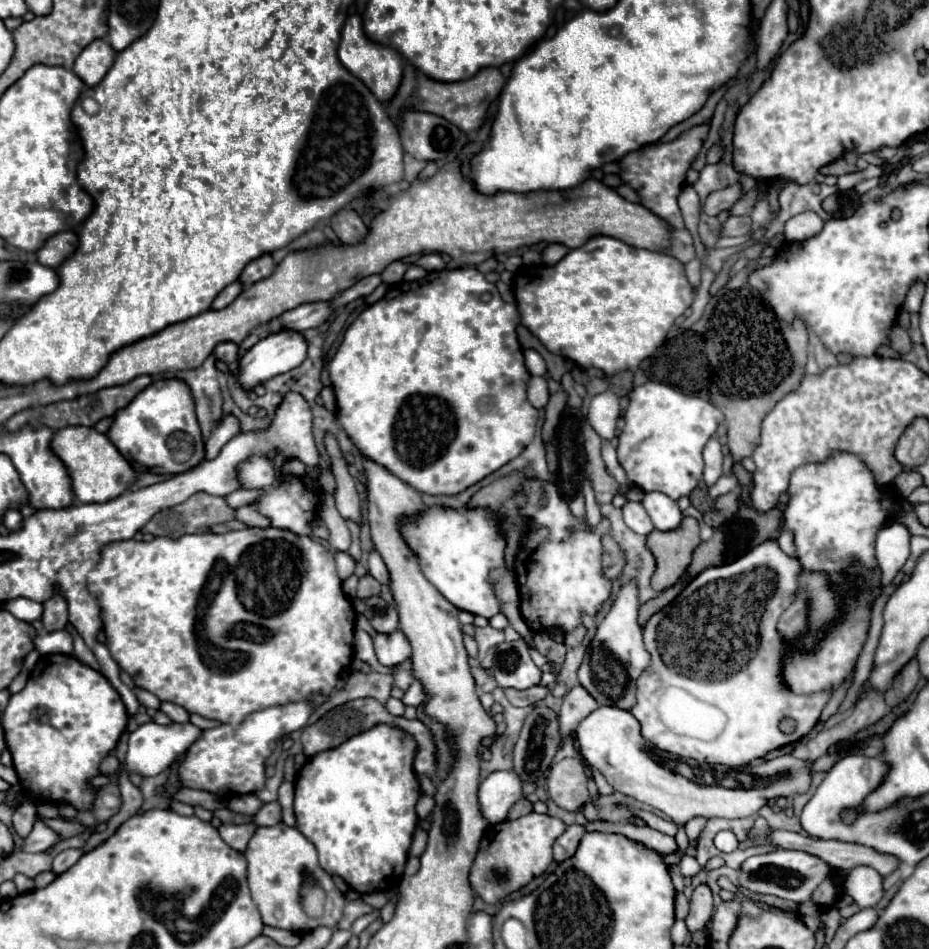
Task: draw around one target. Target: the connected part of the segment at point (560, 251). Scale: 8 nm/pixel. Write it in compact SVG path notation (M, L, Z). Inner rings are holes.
M557 243L547 245L547 249L543 251L543 263L545 265L555 265L559 259L563 259L567 255L567 251L569 249L565 245L557 245Z

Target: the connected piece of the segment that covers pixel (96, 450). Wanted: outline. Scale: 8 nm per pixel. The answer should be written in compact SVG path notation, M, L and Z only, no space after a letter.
M63 427L53 431L51 451L63 461L71 477L71 491L79 503L105 503L121 495L135 479L135 471L121 457L117 447L93 427Z

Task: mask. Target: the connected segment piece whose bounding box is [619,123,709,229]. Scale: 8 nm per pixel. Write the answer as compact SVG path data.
M701 123L701 125L695 125L689 131L681 133L675 141L645 145L639 151L627 153L619 161L621 181L627 183L641 197L643 207L647 207L651 213L655 213L671 229L685 229L681 211L677 205L677 197L681 193L681 187L685 185L685 173L691 167L691 163L697 159L699 149L701 149L703 141L707 139L707 133L709 133L709 123Z

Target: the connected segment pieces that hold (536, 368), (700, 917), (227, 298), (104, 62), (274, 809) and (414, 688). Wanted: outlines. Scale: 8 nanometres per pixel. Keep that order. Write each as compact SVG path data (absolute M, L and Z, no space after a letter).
M527 349L525 351L525 365L527 365L531 375L545 375L547 373L545 361L543 361L543 357L535 349Z
M705 883L697 885L691 897L691 911L685 919L689 931L703 929L709 923L711 913L713 913L713 893Z
M239 281L227 285L227 287L217 295L217 299L213 301L213 309L223 309L223 307L227 307L227 305L241 293L241 289L243 289L243 285L241 285Z
M97 39L81 51L73 65L73 71L75 75L79 75L79 79L83 79L85 85L95 87L95 83L99 83L103 75L111 69L113 61L115 61L113 47L105 39Z
M277 801L261 805L261 809L253 815L253 823L257 827L261 827L261 825L275 825L279 821L281 821L281 807L279 807Z
M415 681L415 683L409 687L409 691L405 693L405 697L403 697L403 703L405 703L405 705L419 707L419 705L421 705L421 703L425 703L427 699L429 699L429 695L425 693L423 685L421 685L419 681Z

